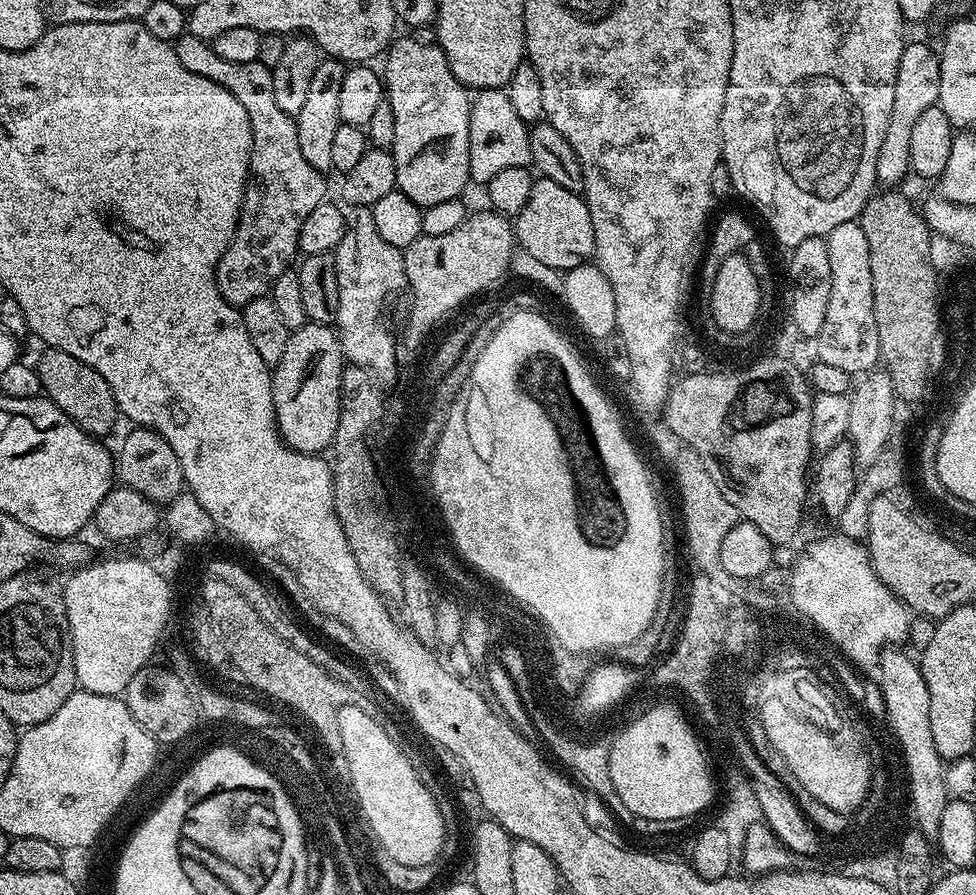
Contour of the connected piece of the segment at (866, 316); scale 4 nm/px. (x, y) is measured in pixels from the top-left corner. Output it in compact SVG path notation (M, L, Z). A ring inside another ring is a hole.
M859 219L834 226L826 239L830 250L830 303L826 305L826 322L822 322L820 335L814 340L817 357L819 362L826 362L829 366L853 374L867 374L882 360L878 326L874 320L869 243Z

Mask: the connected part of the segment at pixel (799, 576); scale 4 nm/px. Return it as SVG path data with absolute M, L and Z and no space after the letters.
M847 534L835 535L808 544L809 555L800 560L795 570L792 589L796 603L856 660L872 661L884 641L905 643L910 612L878 575L872 576L864 560L865 545Z

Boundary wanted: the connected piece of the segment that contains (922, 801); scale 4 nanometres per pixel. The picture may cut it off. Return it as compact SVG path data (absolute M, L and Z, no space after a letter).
M898 655L885 656L884 689L888 696L888 706L891 713L887 722L895 725L895 732L900 733L904 748L907 748L908 764L911 764L913 786L906 791L907 795L916 801L916 816L919 816L924 832L938 833L938 826L942 826L942 810L946 810L950 797L944 781L945 761L940 759L938 750L934 746L934 738L930 738L930 692L926 690L926 682L920 673L919 663L916 660L908 663L908 660L904 660L904 657Z

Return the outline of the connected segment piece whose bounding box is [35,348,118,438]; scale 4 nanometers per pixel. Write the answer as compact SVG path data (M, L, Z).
M61 348L44 350L35 369L40 375L40 387L47 399L58 405L82 431L97 438L107 437L107 432L118 421L118 409L106 378L102 378L98 370L86 366L86 362L74 358L74 354L66 354L66 350Z

